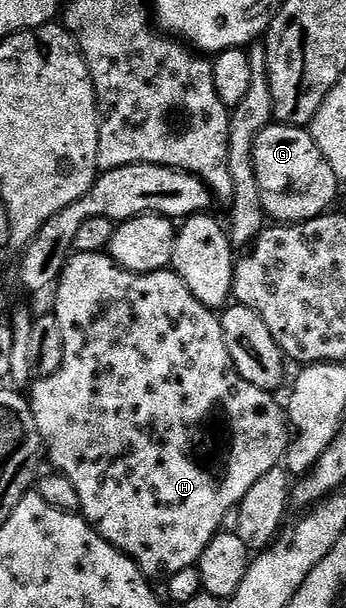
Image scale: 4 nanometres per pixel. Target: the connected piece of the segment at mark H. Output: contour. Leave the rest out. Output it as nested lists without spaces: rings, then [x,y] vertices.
[[[74,254],[62,267],[62,275],[56,281],[55,290],[52,310],[60,330],[64,330],[64,362],[56,374],[33,381],[28,392],[30,409],[34,412],[38,433],[42,435],[45,455],[50,455],[54,463],[51,465],[66,476],[72,486],[76,486],[76,494],[80,494],[82,519],[89,522],[109,544],[116,546],[125,556],[133,558],[147,578],[169,578],[180,570],[195,567],[200,554],[204,554],[204,546],[208,546],[208,542],[212,542],[212,538],[220,531],[228,510],[238,507],[244,494],[248,494],[248,489],[261,476],[268,474],[268,470],[283,463],[286,445],[292,436],[283,405],[281,408],[271,393],[252,386],[252,382],[244,382],[244,378],[240,378],[240,374],[234,371],[228,346],[224,346],[224,330],[219,313],[204,307],[173,270],[126,272],[118,267],[109,254]]]

